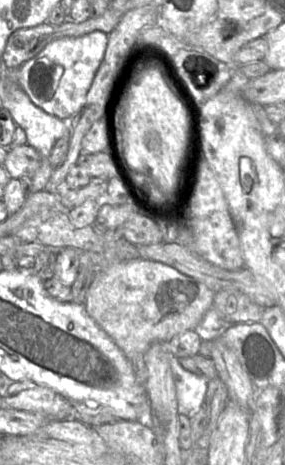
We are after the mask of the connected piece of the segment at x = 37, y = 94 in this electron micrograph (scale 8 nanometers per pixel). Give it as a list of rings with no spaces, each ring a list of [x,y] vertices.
[[[102,31],[54,40],[20,66],[16,71],[16,81],[35,106],[47,114],[68,121],[84,105],[107,44],[108,34]]]

